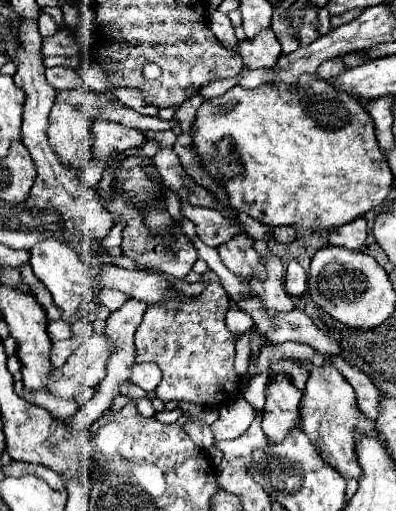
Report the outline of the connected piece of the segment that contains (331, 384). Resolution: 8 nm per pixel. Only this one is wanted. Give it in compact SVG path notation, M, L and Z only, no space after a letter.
M295 360L295 364L299 364L301 368L305 368L309 372L309 378L307 378L307 384L303 390L303 420L301 420L305 434L317 442L321 458L327 464L331 464L335 470L339 470L339 474L343 478L359 478L361 470L359 470L359 464L355 462L355 434L375 434L375 438L379 438L379 434L375 430L375 422L367 422L367 418L363 418L363 414L359 414L355 390L351 388L351 384L347 384L345 376L339 374L339 370L333 366L331 360L325 360L321 364L321 368L317 368L311 360Z

